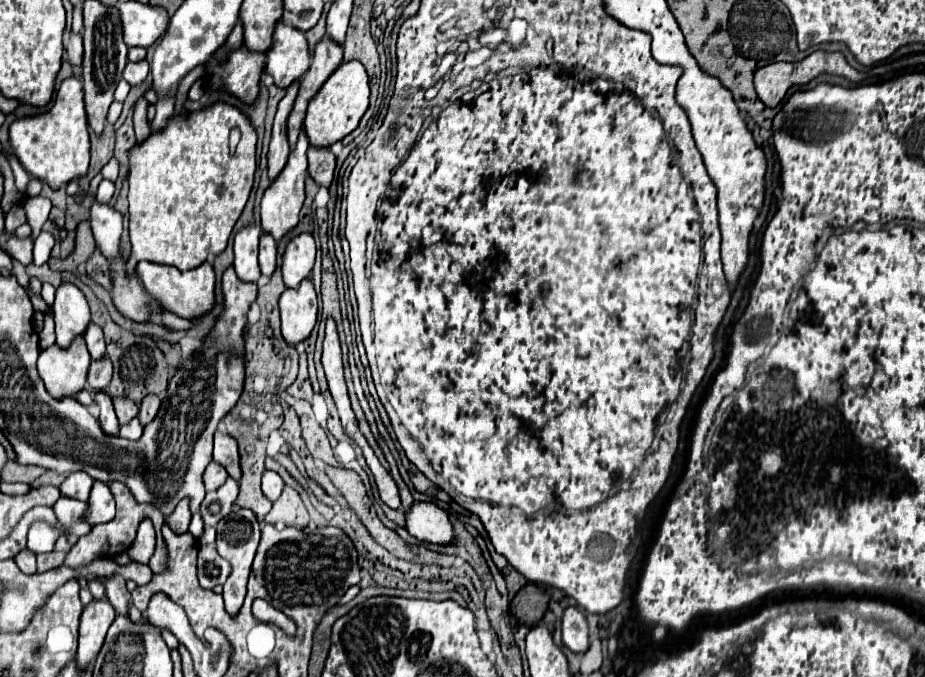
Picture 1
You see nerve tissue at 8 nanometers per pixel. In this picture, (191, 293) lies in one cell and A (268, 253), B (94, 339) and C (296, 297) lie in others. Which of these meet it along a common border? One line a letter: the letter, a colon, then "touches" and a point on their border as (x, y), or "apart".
A: apart
B: apart
C: apart

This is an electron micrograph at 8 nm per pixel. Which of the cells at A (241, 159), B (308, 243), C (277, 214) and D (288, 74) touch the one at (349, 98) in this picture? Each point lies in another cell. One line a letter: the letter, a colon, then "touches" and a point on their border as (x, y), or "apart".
A: apart
B: apart
C: touches (306, 135)
D: apart

